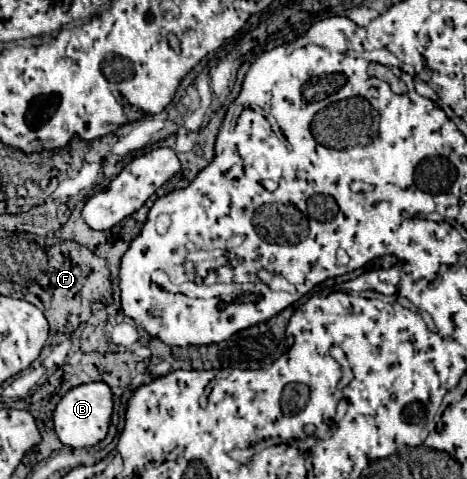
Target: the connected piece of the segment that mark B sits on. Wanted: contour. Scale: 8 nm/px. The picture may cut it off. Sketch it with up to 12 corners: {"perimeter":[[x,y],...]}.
{"perimeter":[[106,383],[70,389],[54,409],[68,447],[100,443],[110,425]]}

